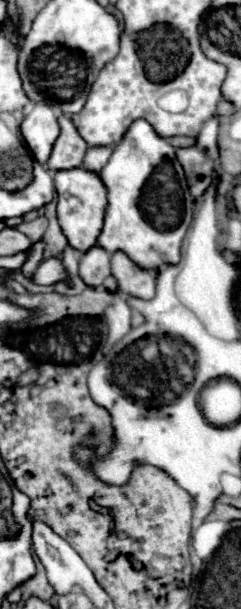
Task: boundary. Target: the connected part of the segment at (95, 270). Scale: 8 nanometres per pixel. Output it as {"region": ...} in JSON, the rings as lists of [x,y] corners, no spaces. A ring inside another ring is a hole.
{"region":[[[98,244],[92,246],[80,258],[80,276],[88,286],[100,286],[104,278],[110,274],[110,252],[100,248]]]}

